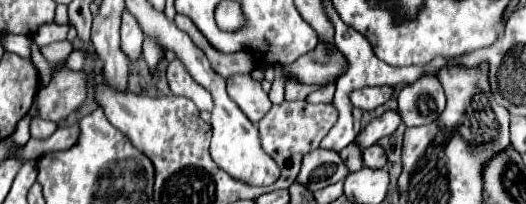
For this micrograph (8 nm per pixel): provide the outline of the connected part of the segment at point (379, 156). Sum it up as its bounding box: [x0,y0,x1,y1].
[363,144,387,168]

